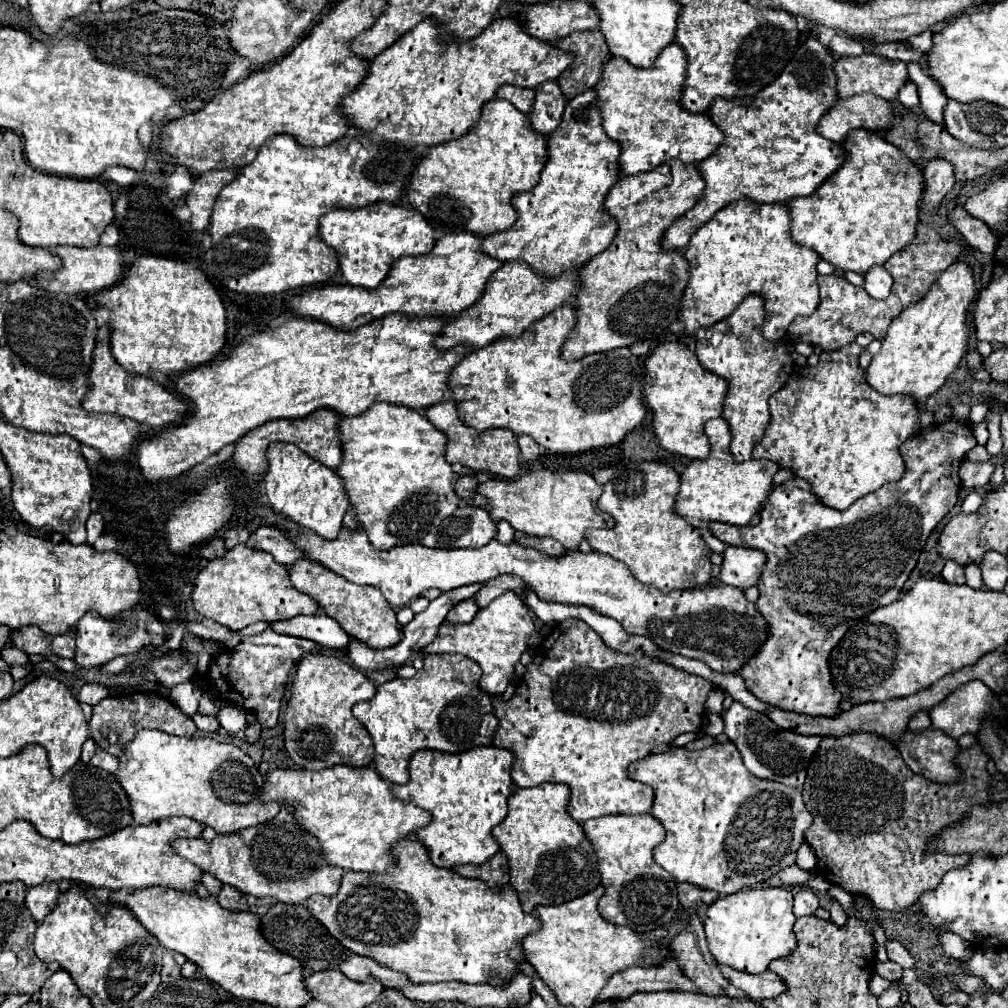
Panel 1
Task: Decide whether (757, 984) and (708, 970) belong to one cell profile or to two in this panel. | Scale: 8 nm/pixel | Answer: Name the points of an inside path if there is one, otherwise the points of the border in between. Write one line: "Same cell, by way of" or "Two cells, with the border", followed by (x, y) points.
Two cells, with the border (718, 964), (720, 973), (730, 983), (733, 983), (734, 987), (744, 991), (747, 997)

